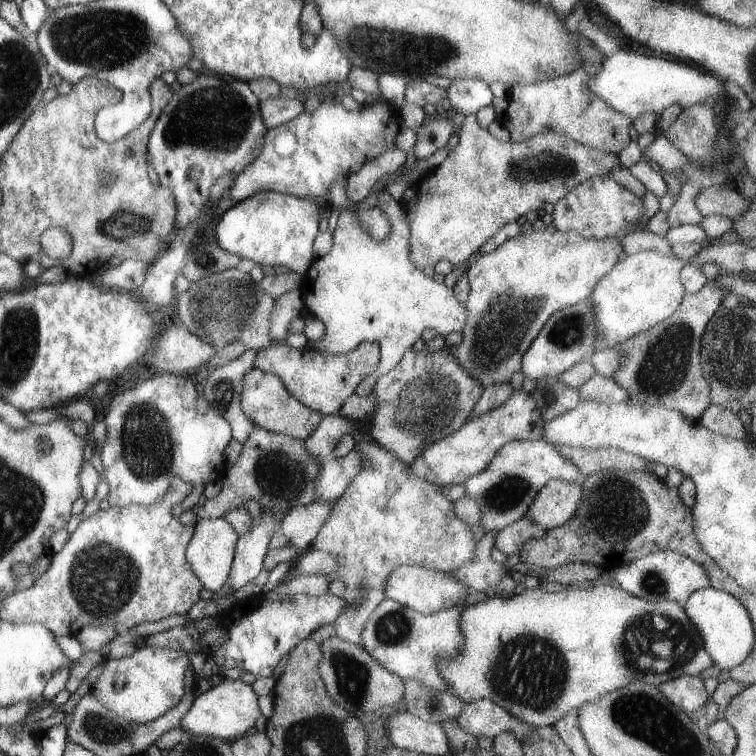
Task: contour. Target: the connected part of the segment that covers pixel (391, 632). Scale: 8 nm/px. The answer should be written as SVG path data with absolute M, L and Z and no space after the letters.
M386 599L371 612L361 630L363 648L386 670L394 673L403 681L416 679L427 687L448 690L448 683L437 669L437 659L450 659L464 644L461 637L460 619L466 605L457 604L432 614L422 614L413 608L402 606L400 602Z

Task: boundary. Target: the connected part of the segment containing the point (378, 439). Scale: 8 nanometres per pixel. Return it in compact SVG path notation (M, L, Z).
M446 345L442 350L432 354L426 350L412 352L410 348L402 360L389 373L382 375L374 385L372 394L377 400L377 407L370 418L368 436L380 447L391 451L404 464L411 465L431 444L456 432L468 420L472 407L480 398L481 384L466 374L459 362L450 354L449 348Z

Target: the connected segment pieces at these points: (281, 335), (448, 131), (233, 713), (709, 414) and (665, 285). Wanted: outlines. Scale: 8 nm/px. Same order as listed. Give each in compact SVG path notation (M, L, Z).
M292 289L275 300L269 318L269 335L272 342L284 341L287 338L291 322L300 318L303 309L303 294L300 289Z
M442 111L434 116L427 116L422 126L415 130L416 144L413 146L416 160L424 160L447 145L448 139L455 133L447 114L454 111Z
M240 678L222 679L218 684L212 685L207 692L195 697L190 710L182 717L179 726L182 726L190 735L216 737L233 742L261 727L263 722L259 698L252 689L252 685L248 685Z
M710 405L699 418L700 426L722 436L738 440L746 439L742 420L722 405Z
M641 251L618 261L598 282L589 299L593 303L598 349L615 347L635 334L666 320L680 306L685 288L680 271L689 263L657 251Z

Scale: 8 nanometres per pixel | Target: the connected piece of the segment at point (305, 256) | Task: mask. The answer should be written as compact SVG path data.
M262 191L246 200L234 203L234 206L224 212L219 218L218 224L216 224L215 237L222 250L235 254L241 259L248 258L257 265L287 267L304 277L309 266L315 260L312 245L314 244L314 238L318 235L318 208L314 201L279 193L278 191Z

